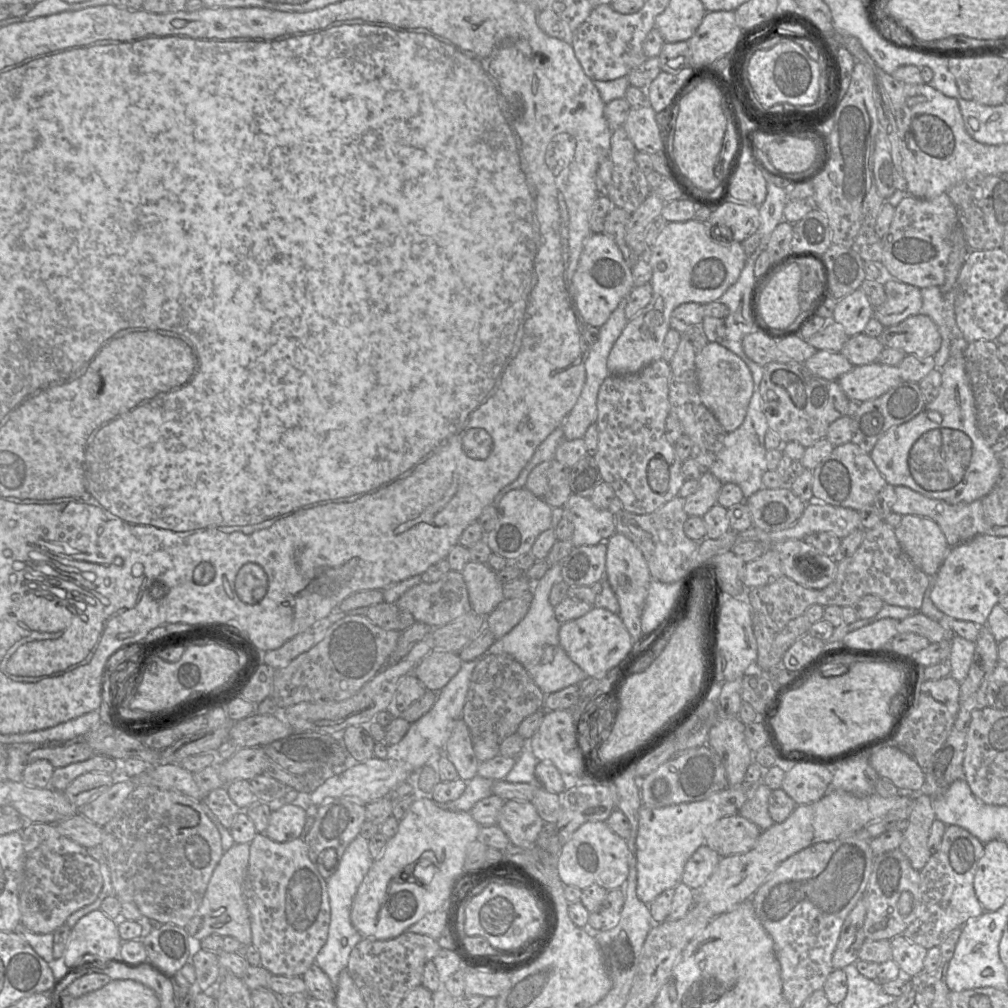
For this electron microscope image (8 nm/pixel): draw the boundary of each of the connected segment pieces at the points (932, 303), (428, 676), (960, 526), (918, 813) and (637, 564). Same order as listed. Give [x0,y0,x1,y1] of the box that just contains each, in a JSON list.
[[920,286,963,369],[413,651,462,693],[892,486,993,547],[899,793,935,871],[605,532,652,642]]

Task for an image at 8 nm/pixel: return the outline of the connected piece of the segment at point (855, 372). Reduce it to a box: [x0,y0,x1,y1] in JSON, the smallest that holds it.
[836,362,902,401]

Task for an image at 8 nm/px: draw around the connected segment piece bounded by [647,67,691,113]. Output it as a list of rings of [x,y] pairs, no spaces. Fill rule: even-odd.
[[[687,67],[675,74],[660,71],[647,86],[650,106],[656,113],[662,112],[667,107],[675,93],[690,78],[690,70],[691,67]]]

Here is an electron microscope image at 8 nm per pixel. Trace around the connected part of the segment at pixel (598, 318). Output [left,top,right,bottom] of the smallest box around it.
[570,233,634,327]

